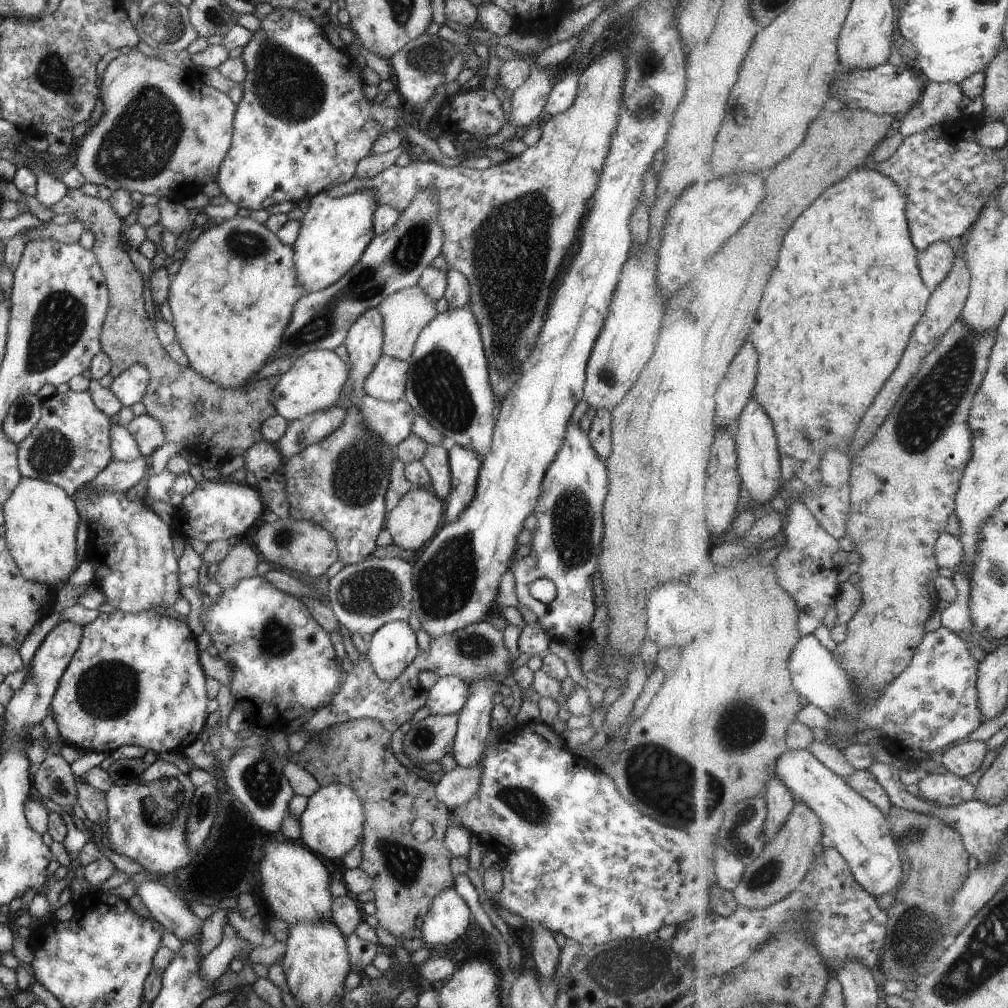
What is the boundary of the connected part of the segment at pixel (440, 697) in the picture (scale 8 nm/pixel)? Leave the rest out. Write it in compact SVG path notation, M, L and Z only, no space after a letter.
M438 677L426 691L426 706L431 715L448 715L457 712L468 697L468 682L461 677Z

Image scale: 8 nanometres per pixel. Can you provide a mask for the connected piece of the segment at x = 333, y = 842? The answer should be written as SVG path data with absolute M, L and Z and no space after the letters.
M337 782L323 785L308 796L306 807L298 816L299 841L317 856L337 860L347 854L360 839L363 821L362 802L353 790Z

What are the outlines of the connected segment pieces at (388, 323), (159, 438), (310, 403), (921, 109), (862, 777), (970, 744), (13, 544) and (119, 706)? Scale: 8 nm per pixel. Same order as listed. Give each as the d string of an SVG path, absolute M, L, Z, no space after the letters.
M419 285L400 288L386 296L377 306L382 318L383 342L381 352L392 359L407 360L421 329L437 314L434 300L427 296Z
M147 414L134 416L124 427L137 443L143 456L150 455L166 442L159 422Z
M315 349L303 353L295 358L272 390L276 414L286 421L292 421L299 420L313 411L331 408L339 398L348 369L334 350Z
M929 82L922 100L900 121L898 132L906 139L933 128L935 124L955 124L963 116L959 109L963 94L958 84Z
M858 769L847 777L846 781L867 800L870 800L884 815L888 816L892 802L888 792L867 769Z
M965 741L952 747L938 758L939 762L951 773L960 777L975 774L987 756L989 746L982 741Z
M21 477L2 506L6 547L18 566L21 576L36 583L46 584L53 590L55 589L54 584L57 584L57 582L67 583L69 576L77 569L75 563L75 531L80 518L72 498L68 497L62 488L54 484L39 479Z
M115 610L111 614L99 613L99 616L95 620L82 626L81 638L78 642L77 650L73 653L69 664L65 667L50 702L50 715L56 724L60 740L64 744L74 746L76 749L86 753L95 751L108 754L123 745L133 745L145 750L151 750L159 757L172 753L181 753L185 747L199 738L200 733L204 730L203 724L205 724L207 716L207 713L205 713L205 705L208 702L205 695L205 675L198 661L201 655L202 653L197 649L195 635L187 627L184 619L176 615L170 617L162 616L153 610L135 614L119 610Z

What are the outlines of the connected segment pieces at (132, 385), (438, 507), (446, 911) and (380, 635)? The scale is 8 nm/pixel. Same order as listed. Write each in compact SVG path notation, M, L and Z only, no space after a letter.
M133 363L114 378L108 387L123 406L130 407L142 399L148 378L147 368L141 363Z
M423 487L406 492L388 513L384 527L389 531L392 544L405 550L421 548L437 530L443 519L444 503Z
M448 888L438 892L429 903L425 918L420 926L419 942L413 945L415 948L429 948L438 944L440 946L451 944L458 940L464 933L469 931L469 917L471 913L465 900L455 891Z
M401 619L382 624L366 646L364 658L384 681L394 681L419 652L416 633Z

